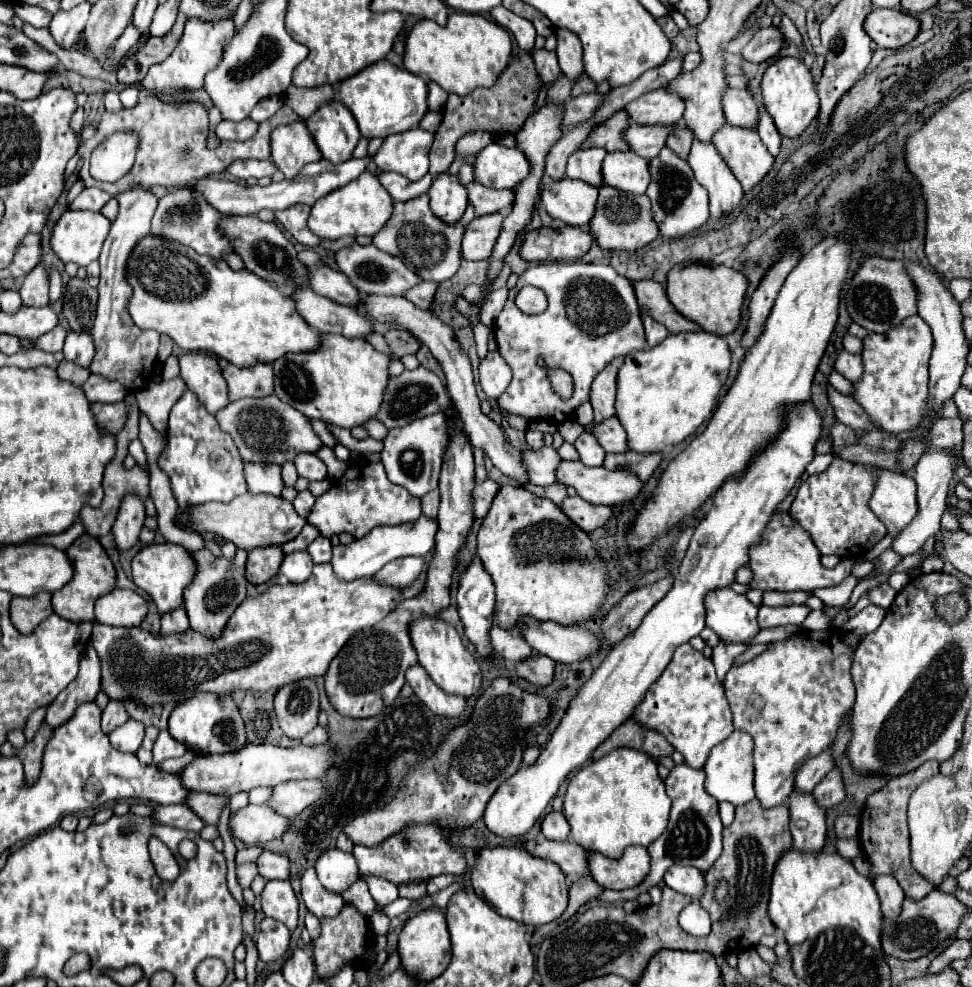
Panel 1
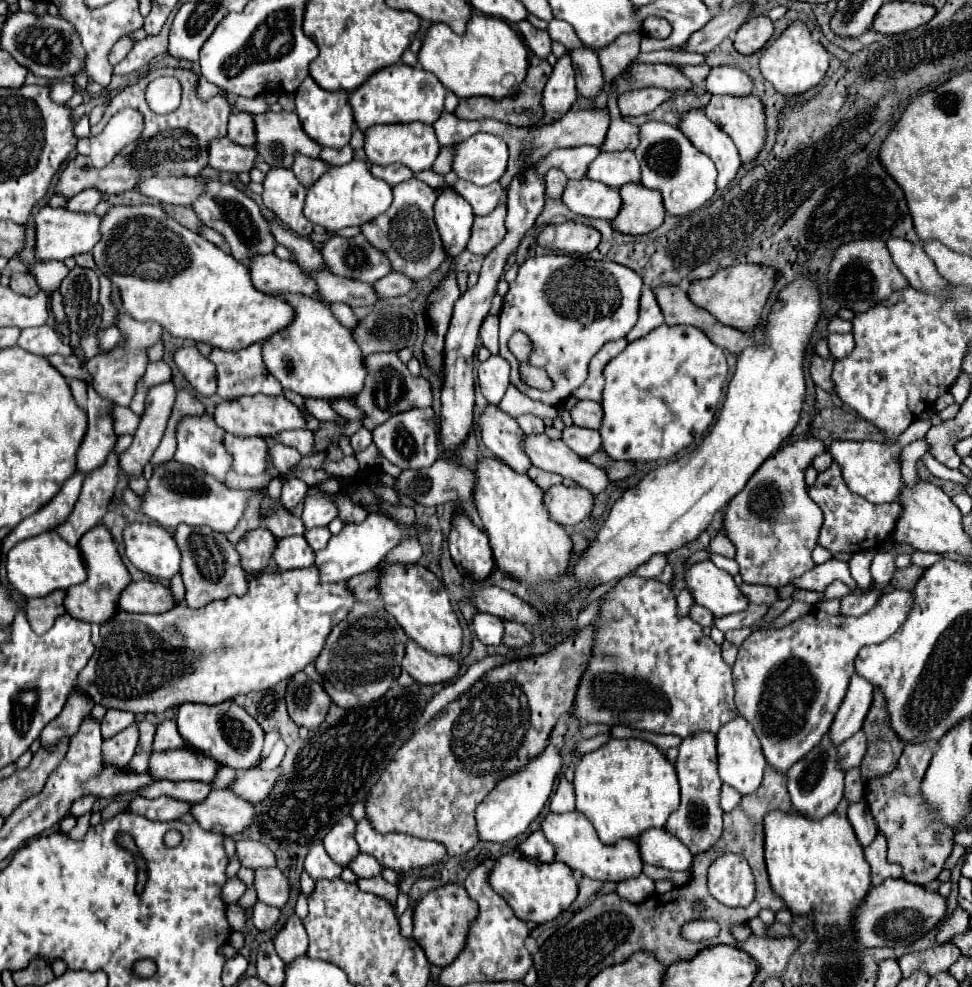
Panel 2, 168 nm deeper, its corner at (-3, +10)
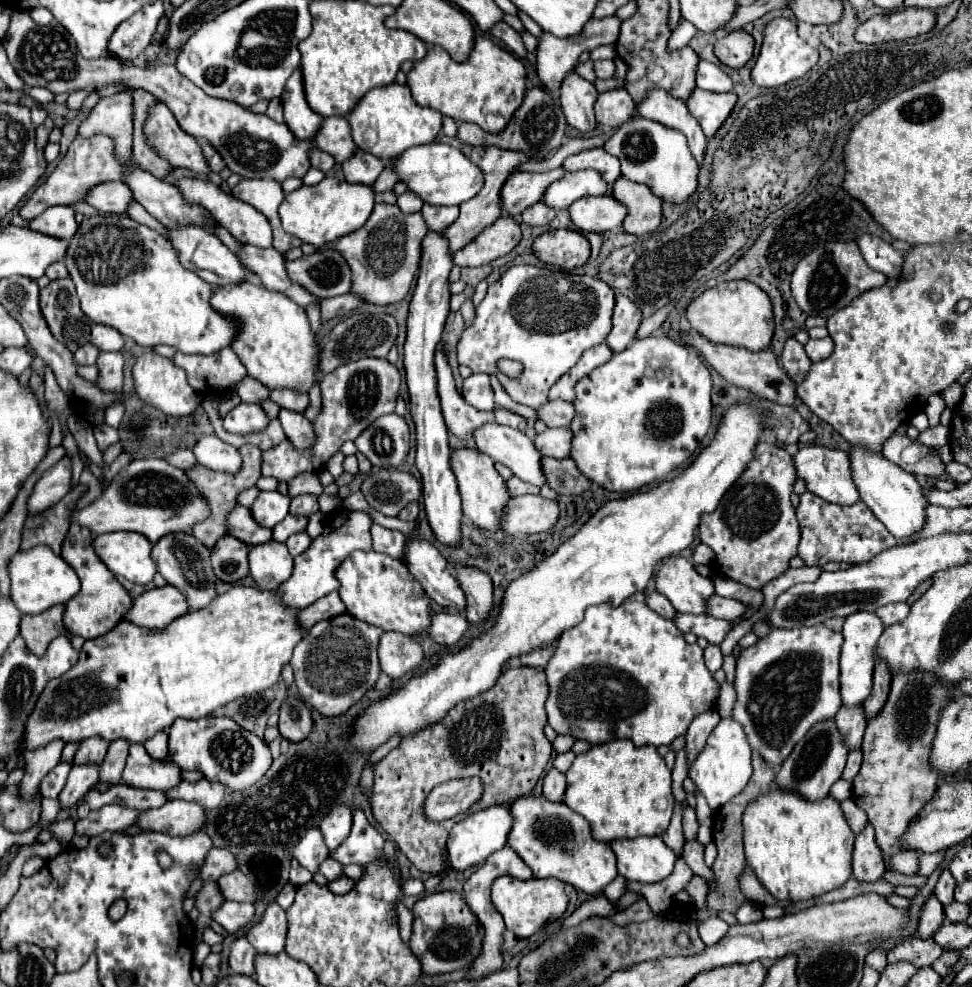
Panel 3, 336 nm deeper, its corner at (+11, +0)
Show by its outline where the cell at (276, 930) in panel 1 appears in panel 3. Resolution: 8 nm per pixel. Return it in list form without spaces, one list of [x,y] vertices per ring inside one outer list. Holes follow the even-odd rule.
[[[224,902],[222,908],[214,912],[214,920],[222,924],[230,934],[236,934],[238,930],[246,928],[254,918],[254,906],[252,904],[238,904],[238,902]]]

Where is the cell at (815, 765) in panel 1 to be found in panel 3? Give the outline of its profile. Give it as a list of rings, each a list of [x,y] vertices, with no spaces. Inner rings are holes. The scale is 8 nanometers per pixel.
[[[854,612],[844,618],[844,646],[840,658],[840,694],[842,706],[856,708],[860,706],[872,690],[872,670],[874,670],[874,644],[878,642],[880,634],[884,632],[882,622],[874,612]]]

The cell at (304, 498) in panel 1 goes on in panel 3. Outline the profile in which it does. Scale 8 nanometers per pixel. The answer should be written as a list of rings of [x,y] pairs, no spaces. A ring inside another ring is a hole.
[[[278,490],[274,492],[260,492],[260,496],[256,498],[256,502],[252,504],[252,514],[254,520],[266,528],[274,528],[280,520],[286,518],[288,514],[288,504],[290,498],[280,494]]]

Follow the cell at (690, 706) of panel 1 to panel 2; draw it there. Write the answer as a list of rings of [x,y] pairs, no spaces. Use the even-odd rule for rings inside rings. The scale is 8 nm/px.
[[[640,576],[616,582],[600,600],[594,628],[592,658],[572,706],[582,724],[622,724],[688,738],[698,730],[718,732],[736,716],[732,666],[722,660],[720,646],[704,636],[700,624],[676,614],[676,596],[668,584]]]

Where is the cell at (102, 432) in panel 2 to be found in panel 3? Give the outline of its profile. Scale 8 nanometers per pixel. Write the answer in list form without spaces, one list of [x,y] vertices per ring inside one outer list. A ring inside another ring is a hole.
[[[66,454],[58,464],[54,464],[50,470],[42,474],[42,478],[36,482],[32,496],[28,498],[28,512],[38,514],[46,508],[48,504],[56,504],[66,496],[70,490],[70,476],[72,476],[72,466],[70,466],[70,456]]]

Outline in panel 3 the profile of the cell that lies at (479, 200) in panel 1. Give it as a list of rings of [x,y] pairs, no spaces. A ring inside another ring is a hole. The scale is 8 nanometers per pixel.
[[[424,204],[422,206],[422,214],[426,218],[426,224],[430,230],[446,230],[460,214],[458,206],[432,206],[432,204]]]

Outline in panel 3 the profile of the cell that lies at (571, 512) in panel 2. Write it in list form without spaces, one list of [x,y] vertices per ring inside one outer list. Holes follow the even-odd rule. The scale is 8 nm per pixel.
[[[516,496],[506,506],[502,528],[510,534],[542,534],[548,532],[560,518],[560,506],[556,500],[542,496]]]

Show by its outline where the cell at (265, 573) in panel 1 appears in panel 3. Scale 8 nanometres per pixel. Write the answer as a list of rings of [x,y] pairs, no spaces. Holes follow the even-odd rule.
[[[224,536],[212,548],[212,568],[218,580],[234,584],[248,576],[250,546],[234,536]]]

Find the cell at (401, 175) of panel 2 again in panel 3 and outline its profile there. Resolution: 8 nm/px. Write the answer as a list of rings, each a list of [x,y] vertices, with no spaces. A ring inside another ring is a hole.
[[[358,150],[350,160],[346,160],[342,164],[342,168],[344,168],[344,176],[348,182],[372,186],[376,182],[378,174],[382,172],[382,164],[384,164],[384,160],[370,156],[370,152]]]

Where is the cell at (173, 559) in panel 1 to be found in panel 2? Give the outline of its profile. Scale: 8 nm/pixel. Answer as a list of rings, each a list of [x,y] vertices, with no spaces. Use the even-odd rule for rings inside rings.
[[[134,522],[124,528],[122,538],[126,556],[138,570],[168,580],[180,572],[180,550],[164,526]]]

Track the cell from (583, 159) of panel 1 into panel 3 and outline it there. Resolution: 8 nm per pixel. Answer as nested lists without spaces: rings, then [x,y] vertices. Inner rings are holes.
[[[564,168],[550,172],[516,172],[502,188],[502,210],[510,216],[522,214],[530,204],[542,200],[548,186],[566,174]]]

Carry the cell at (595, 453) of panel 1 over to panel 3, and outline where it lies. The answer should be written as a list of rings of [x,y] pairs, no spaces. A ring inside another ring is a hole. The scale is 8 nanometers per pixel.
[[[546,428],[536,436],[534,444],[538,452],[542,452],[542,456],[568,458],[572,448],[572,432],[568,428]]]

